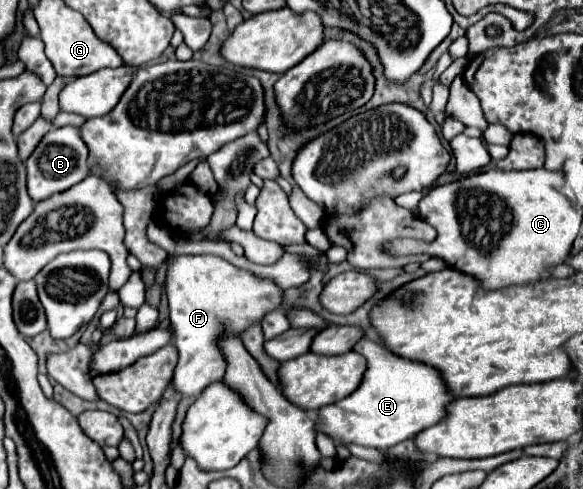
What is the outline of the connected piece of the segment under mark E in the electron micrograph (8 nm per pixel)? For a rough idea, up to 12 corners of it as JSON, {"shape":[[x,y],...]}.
{"shape":[[363,336],[347,398],[315,432],[387,450],[437,424],[449,396],[437,370]]}

